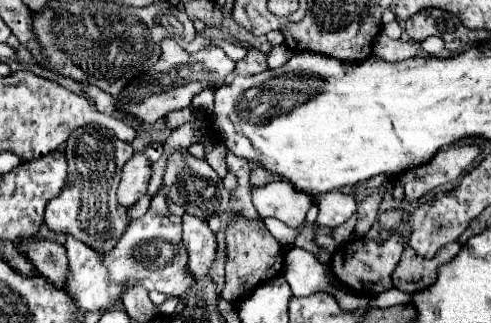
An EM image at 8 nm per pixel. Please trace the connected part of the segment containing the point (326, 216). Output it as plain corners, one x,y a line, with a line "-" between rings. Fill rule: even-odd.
330,191
330,193
318,195
316,199
320,205
320,213
318,213
316,221
322,227
334,229
334,227
346,223
356,213
356,199
342,191

